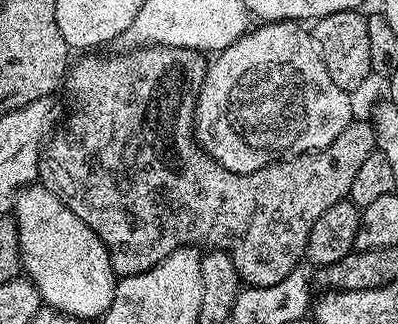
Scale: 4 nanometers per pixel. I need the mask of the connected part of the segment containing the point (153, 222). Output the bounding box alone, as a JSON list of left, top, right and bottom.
[37,46,377,287]

